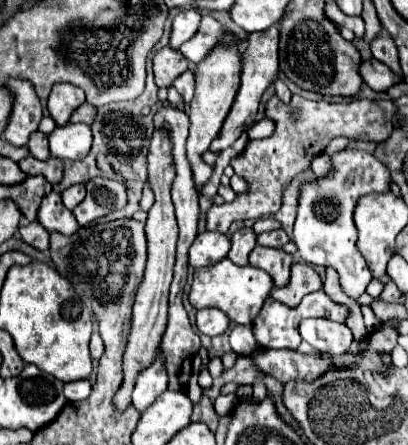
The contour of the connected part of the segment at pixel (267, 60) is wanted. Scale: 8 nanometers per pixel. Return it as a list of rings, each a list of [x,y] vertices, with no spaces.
[[[273,25],[271,29],[263,31],[263,33],[251,33],[249,41],[247,41],[247,49],[241,53],[241,61],[243,61],[243,71],[241,71],[241,87],[239,93],[235,97],[233,109],[227,115],[227,121],[223,123],[223,133],[219,133],[219,137],[215,139],[215,145],[211,147],[211,151],[223,151],[225,147],[233,145],[233,141],[255,123],[255,115],[259,109],[259,101],[261,95],[265,93],[265,89],[269,85],[273,85],[273,81],[279,77],[279,25]]]

